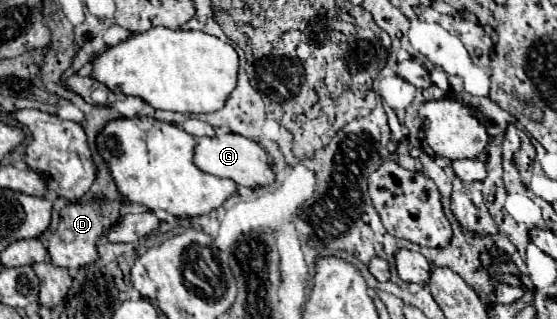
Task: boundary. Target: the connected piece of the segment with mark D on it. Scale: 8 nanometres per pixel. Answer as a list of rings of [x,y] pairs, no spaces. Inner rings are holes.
[[[92,201],[92,203],[72,203],[62,209],[60,223],[56,231],[48,237],[48,257],[50,263],[62,269],[78,269],[98,259],[96,241],[106,235],[106,231],[120,219],[118,201]]]

